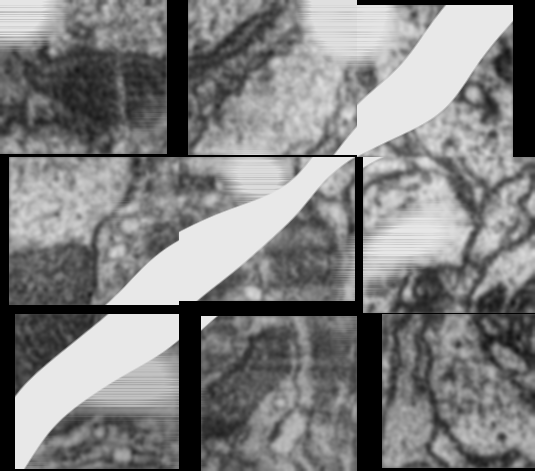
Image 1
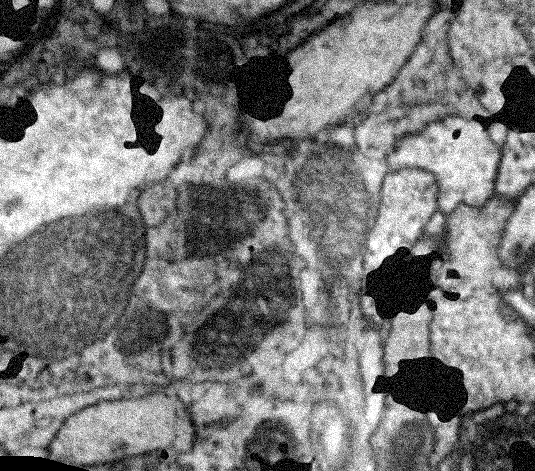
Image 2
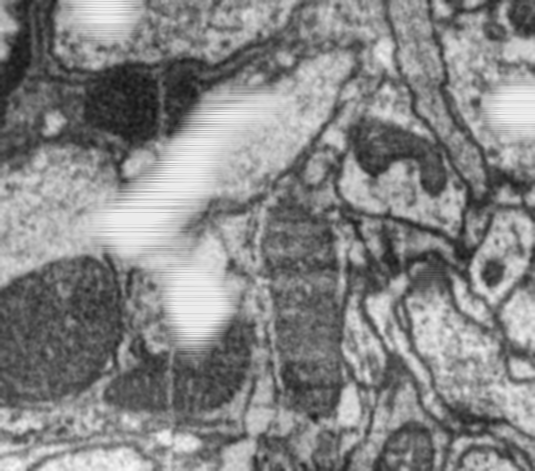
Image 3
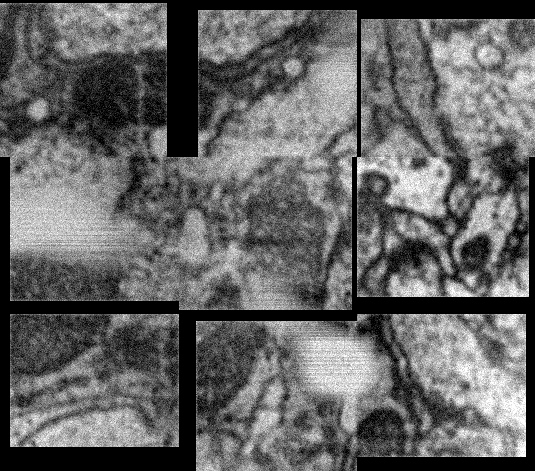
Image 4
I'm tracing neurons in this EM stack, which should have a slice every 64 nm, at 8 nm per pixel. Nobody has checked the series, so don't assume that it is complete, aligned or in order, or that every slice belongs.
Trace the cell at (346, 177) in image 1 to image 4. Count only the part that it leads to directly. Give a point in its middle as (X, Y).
(317, 157)

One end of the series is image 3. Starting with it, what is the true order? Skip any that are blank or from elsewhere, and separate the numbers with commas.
3, 4, 1, 2

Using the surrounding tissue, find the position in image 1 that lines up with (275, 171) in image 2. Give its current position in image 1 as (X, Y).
(222, 190)

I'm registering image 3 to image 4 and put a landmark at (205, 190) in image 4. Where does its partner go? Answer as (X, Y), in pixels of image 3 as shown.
(221, 194)

